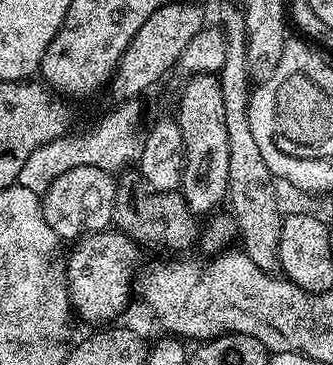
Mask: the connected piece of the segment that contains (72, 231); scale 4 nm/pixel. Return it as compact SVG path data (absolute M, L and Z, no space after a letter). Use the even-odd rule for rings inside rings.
M97 167L70 168L57 176L41 195L43 215L61 240L100 233L112 225L111 217L117 208L117 182L110 173Z

